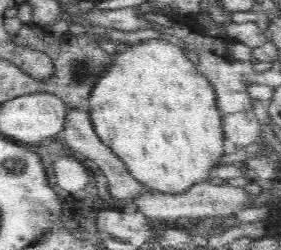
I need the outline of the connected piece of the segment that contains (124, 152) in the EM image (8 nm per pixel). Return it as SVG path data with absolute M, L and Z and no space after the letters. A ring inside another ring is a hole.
M162 39L141 41L117 52L116 62L108 67L88 97L89 117L99 139L121 158L128 172L154 191L183 194L201 181L206 181L223 155L222 115L217 107L217 94L185 52Z

